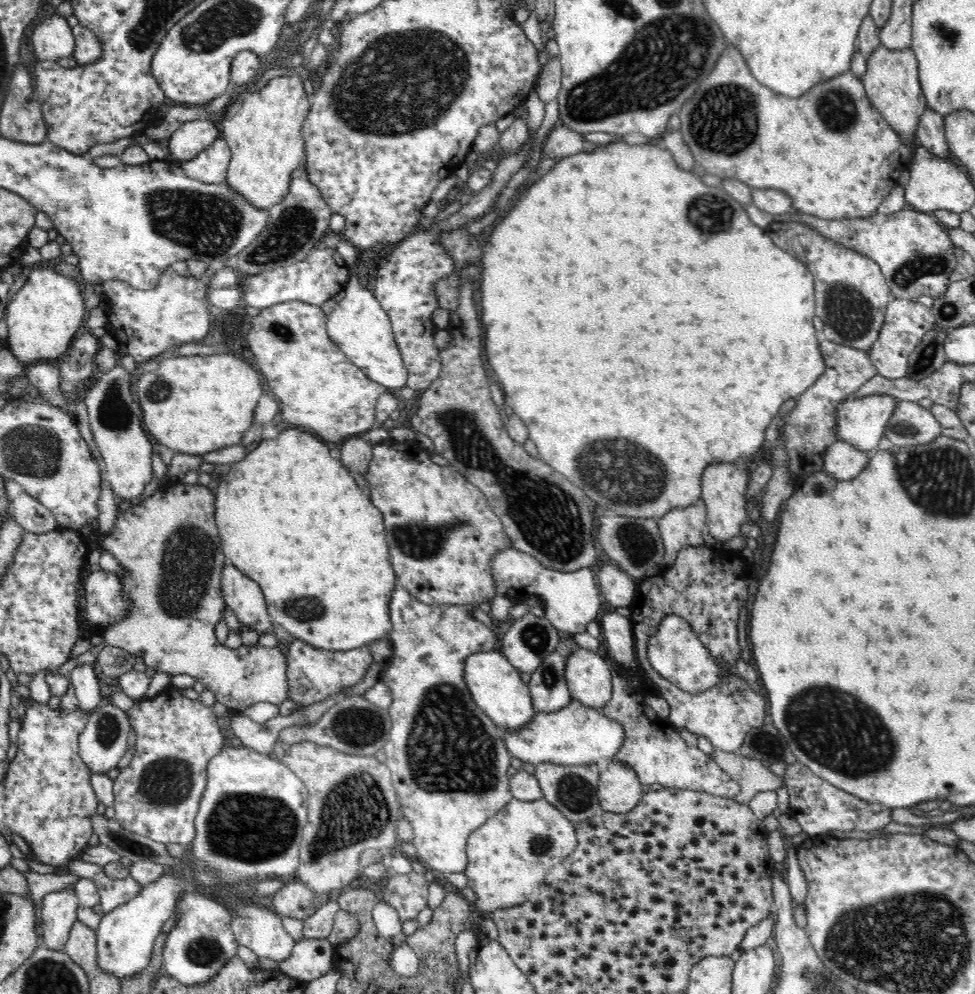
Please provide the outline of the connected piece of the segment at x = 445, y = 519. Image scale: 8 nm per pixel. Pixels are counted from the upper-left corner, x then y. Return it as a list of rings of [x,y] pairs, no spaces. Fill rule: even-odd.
[[[394,440],[384,441],[372,446],[372,460],[368,462],[368,473],[364,475],[370,488],[370,500],[383,514],[392,568],[396,573],[395,586],[402,585],[420,604],[425,604],[425,606],[472,606],[474,603],[487,606],[496,595],[491,567],[492,557],[500,551],[512,548],[510,539],[507,537],[500,517],[488,505],[488,501],[480,489],[468,482],[452,465],[434,464],[430,458],[431,454],[424,447],[421,447],[416,440],[401,443]]]

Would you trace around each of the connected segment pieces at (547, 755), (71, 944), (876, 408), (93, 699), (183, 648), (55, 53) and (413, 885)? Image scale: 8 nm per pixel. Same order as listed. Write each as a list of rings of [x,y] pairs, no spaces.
[[[573,699],[568,706],[552,713],[535,712],[534,718],[520,730],[502,730],[504,745],[516,762],[552,762],[564,766],[598,765],[600,758],[612,760],[624,742],[624,727],[602,711],[587,707]]]
[[[76,920],[62,952],[70,956],[76,965],[81,966],[88,976],[97,973],[96,933],[89,926]]]
[[[871,395],[862,399],[846,398],[836,408],[835,437],[871,454],[878,450],[896,405],[896,400],[888,395]]]
[[[84,663],[73,669],[69,675],[69,680],[74,686],[74,692],[81,708],[90,715],[96,708],[105,703],[100,694],[100,682],[93,665]]]
[[[179,481],[162,484],[156,489],[157,491],[152,494],[152,496],[146,497],[141,505],[138,504],[131,506],[129,509],[120,510],[118,512],[118,518],[116,518],[116,528],[114,528],[110,534],[102,535],[100,540],[101,548],[113,554],[114,558],[129,572],[129,578],[123,579],[118,576],[118,579],[120,579],[120,583],[122,583],[124,595],[130,599],[131,609],[126,617],[123,617],[120,621],[116,622],[116,624],[110,624],[110,626],[104,628],[102,633],[105,644],[109,644],[114,648],[121,648],[132,657],[138,656],[139,658],[143,658],[149,667],[154,667],[158,671],[167,673],[171,677],[175,674],[188,674],[188,676],[193,676],[196,681],[202,682],[205,688],[214,694],[216,701],[221,702],[227,708],[232,708],[232,710],[243,711],[246,707],[255,702],[270,702],[270,704],[276,704],[276,706],[282,704],[282,702],[286,702],[286,700],[288,700],[288,675],[286,675],[286,657],[284,656],[282,648],[276,647],[272,649],[260,644],[242,644],[238,649],[231,649],[216,639],[214,628],[216,628],[216,623],[223,619],[226,603],[224,602],[224,595],[221,589],[221,574],[225,565],[225,554],[221,536],[215,526],[214,493],[212,493],[208,487],[201,486],[198,483],[183,484]]]
[[[53,12],[51,18],[36,25],[32,33],[32,48],[37,60],[57,63],[62,58],[72,58],[74,35],[66,18]]]
[[[410,872],[394,874],[384,882],[384,892],[380,892],[381,900],[386,901],[398,911],[400,921],[414,920],[428,906],[429,883],[424,875]]]

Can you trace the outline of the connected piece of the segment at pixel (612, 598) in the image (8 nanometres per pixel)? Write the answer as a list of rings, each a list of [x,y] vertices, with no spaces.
[[[610,563],[598,566],[597,575],[603,600],[615,608],[630,608],[635,602],[637,588],[633,578]]]

